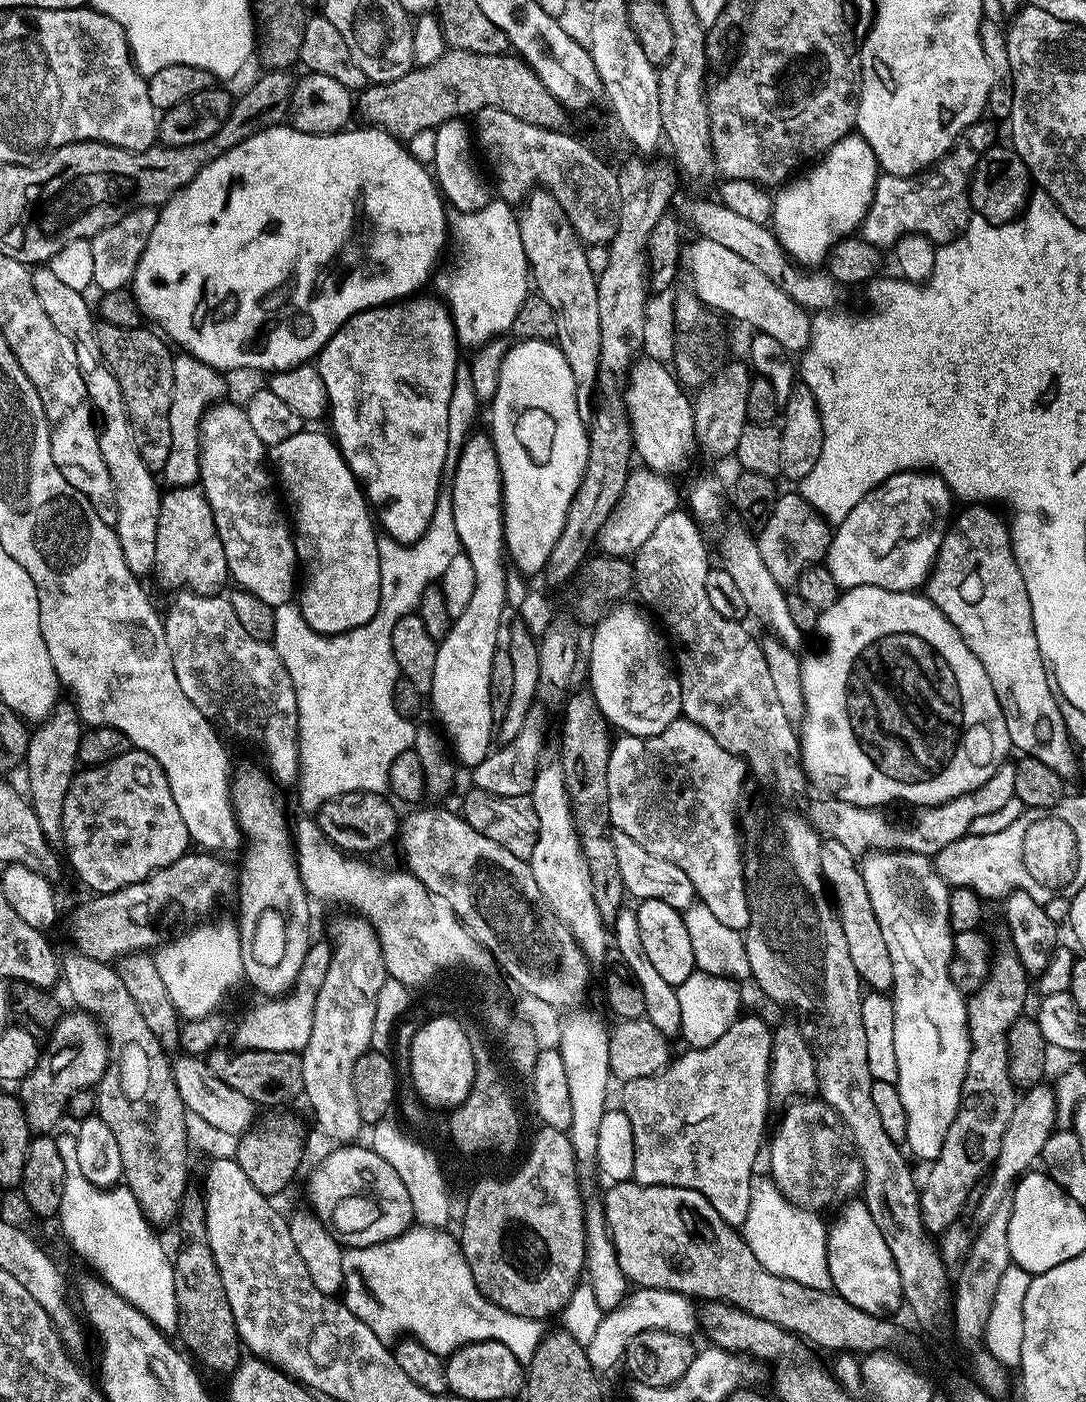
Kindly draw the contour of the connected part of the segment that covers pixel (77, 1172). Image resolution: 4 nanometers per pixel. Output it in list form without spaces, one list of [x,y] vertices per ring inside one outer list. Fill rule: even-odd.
[[[73,1164],[66,1170],[66,1182],[62,1186],[62,1206],[58,1213],[60,1228],[68,1239],[68,1244],[89,1264],[91,1271],[99,1276],[105,1284],[119,1294],[124,1301],[133,1306],[145,1316],[159,1332],[172,1334],[176,1331],[178,1322],[178,1302],[174,1290],[174,1270],[172,1269],[173,1257],[160,1245],[160,1240],[155,1236],[153,1225],[135,1207],[129,1206],[121,1212],[115,1212],[115,1191],[94,1186],[82,1174],[82,1169]]]

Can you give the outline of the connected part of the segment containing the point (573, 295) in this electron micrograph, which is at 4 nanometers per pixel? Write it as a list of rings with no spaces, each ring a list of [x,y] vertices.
[[[536,190],[524,209],[519,209],[522,246],[530,265],[530,280],[535,291],[550,306],[558,318],[558,334],[555,343],[559,344],[576,383],[578,410],[588,414],[594,408],[594,393],[600,378],[600,351],[602,350],[602,326],[598,322],[597,273],[592,272],[585,245],[576,235],[572,224],[566,218],[562,206],[547,190]]]

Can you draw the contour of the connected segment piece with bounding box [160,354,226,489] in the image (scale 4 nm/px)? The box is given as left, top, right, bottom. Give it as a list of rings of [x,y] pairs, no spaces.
[[[187,354],[173,359],[174,383],[170,402],[170,455],[160,473],[167,488],[193,487],[200,476],[200,422],[208,407],[219,401],[225,390],[225,377],[215,368]]]

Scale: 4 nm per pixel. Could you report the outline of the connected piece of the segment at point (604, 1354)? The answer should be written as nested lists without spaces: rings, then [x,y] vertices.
[[[637,1287],[633,1289],[628,1296],[625,1297],[624,1302],[619,1307],[609,1309],[598,1324],[598,1329],[587,1346],[587,1357],[593,1369],[598,1374],[604,1374],[604,1372],[612,1369],[618,1362],[619,1358],[622,1358],[622,1345],[628,1343],[634,1335],[642,1332],[647,1332],[650,1329],[666,1329],[670,1333],[678,1333],[680,1335],[693,1335],[693,1331],[697,1331],[698,1328],[698,1312],[697,1309],[692,1306],[693,1301],[682,1295],[680,1292],[666,1291],[665,1288],[641,1288]]]

